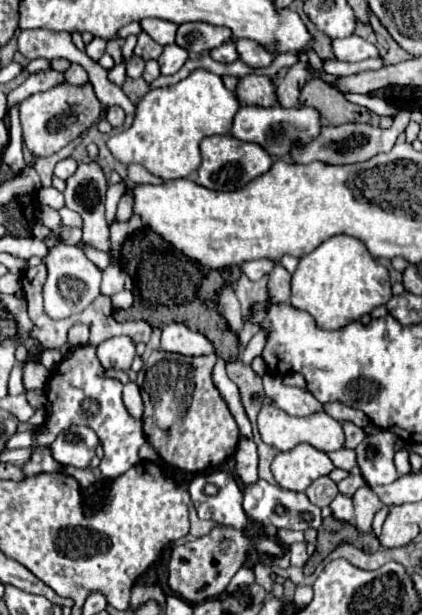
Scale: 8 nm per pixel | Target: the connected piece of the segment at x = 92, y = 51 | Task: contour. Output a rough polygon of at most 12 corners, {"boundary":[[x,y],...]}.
{"boundary":[[93,37],[85,53],[99,61],[105,53],[107,41]]}

